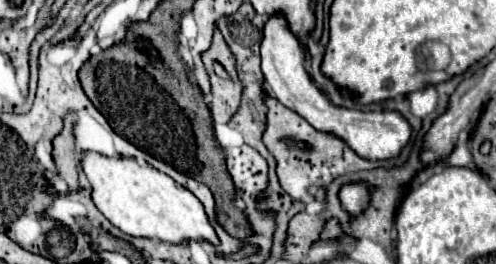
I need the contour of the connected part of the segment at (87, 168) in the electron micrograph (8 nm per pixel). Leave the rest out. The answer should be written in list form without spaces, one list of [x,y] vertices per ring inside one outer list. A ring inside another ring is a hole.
[[[96,151],[80,155],[80,169],[92,185],[92,201],[100,213],[120,231],[132,237],[182,243],[188,239],[206,239],[218,245],[218,237],[208,223],[202,203],[182,185],[154,167],[144,167],[132,157],[106,157]]]

